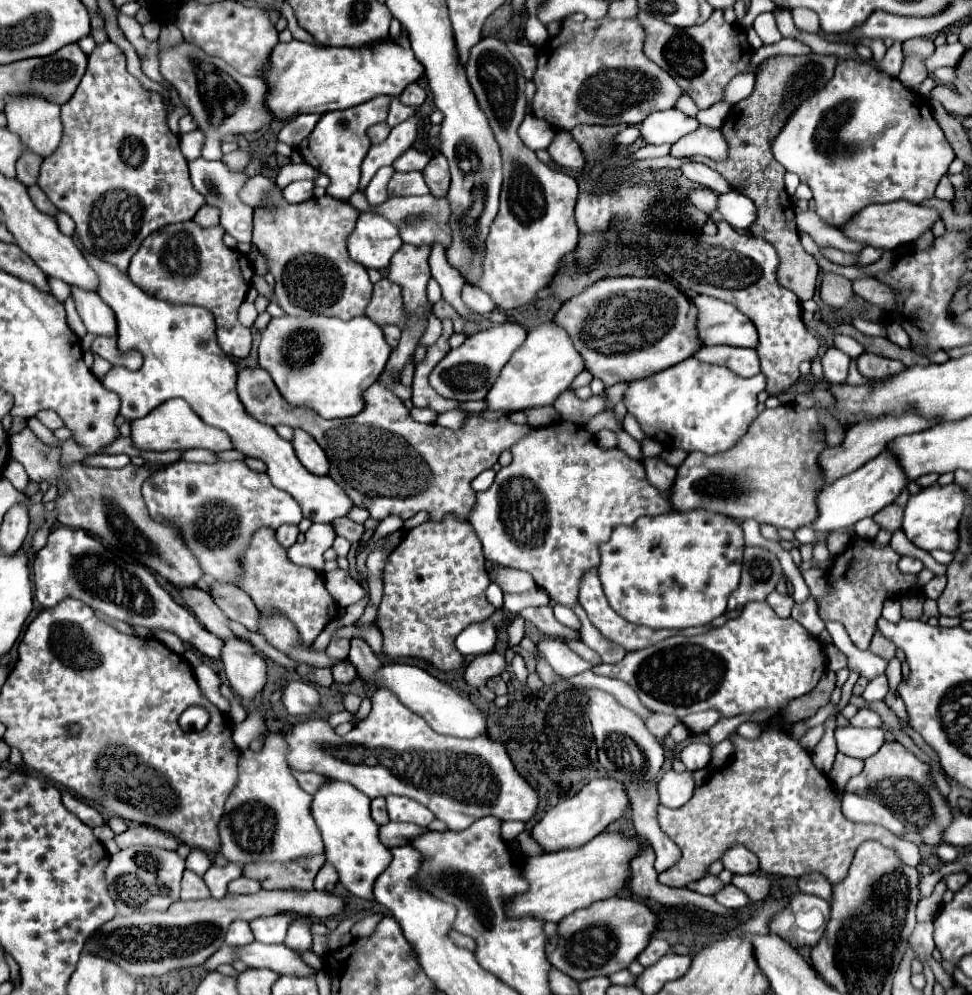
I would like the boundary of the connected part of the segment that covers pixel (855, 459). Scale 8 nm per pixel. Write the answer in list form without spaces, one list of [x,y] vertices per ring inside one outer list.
[[[909,411],[901,417],[879,417],[879,419],[871,419],[871,421],[865,421],[861,425],[853,425],[847,429],[847,437],[845,441],[839,445],[839,447],[827,447],[819,459],[817,459],[817,465],[823,473],[823,483],[825,485],[831,485],[833,481],[837,481],[839,477],[845,477],[845,473],[853,473],[855,469],[859,469],[861,465],[865,465],[867,461],[875,459],[879,453],[883,453],[885,445],[889,441],[893,441],[895,437],[899,435],[911,435],[911,433],[919,433],[919,431],[925,431],[929,429],[933,423],[919,417],[917,413]]]

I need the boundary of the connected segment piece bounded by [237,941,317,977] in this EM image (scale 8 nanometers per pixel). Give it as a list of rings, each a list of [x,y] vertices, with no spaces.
[[[253,941],[249,945],[237,947],[239,959],[247,963],[247,967],[265,967],[273,969],[279,975],[291,975],[291,977],[313,977],[317,971],[303,961],[303,957],[285,947],[285,945],[263,945],[259,941]]]

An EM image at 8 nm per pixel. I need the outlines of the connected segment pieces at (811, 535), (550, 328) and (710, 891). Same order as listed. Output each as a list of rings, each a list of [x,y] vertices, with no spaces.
[[[807,525],[807,527],[799,527],[797,531],[795,531],[795,539],[801,543],[801,545],[807,545],[807,543],[815,543],[815,531]]]
[[[553,321],[543,323],[527,333],[523,345],[511,355],[507,365],[501,369],[495,385],[485,397],[485,411],[505,411],[517,413],[533,407],[551,405],[583,371],[583,361],[575,351],[567,333]]]
[[[705,875],[705,877],[701,877],[699,881],[691,881],[689,885],[687,885],[687,889],[691,889],[691,891],[695,891],[695,893],[701,893],[701,895],[715,895],[719,889],[723,889],[725,885],[721,883],[721,879],[719,877],[715,877],[715,875]]]

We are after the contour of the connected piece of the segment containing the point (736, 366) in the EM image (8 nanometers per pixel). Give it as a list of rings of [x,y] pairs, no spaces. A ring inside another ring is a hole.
[[[717,345],[717,347],[701,347],[695,357],[705,363],[715,363],[731,369],[739,377],[753,377],[757,375],[759,369],[759,357],[757,351],[751,348],[727,347],[727,345]]]

